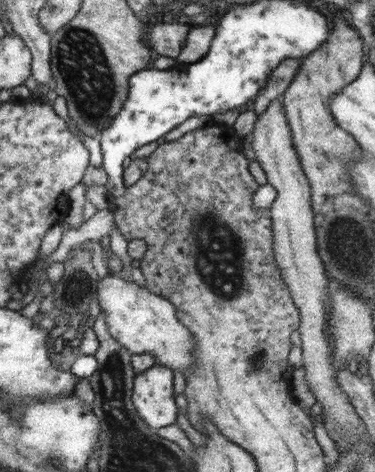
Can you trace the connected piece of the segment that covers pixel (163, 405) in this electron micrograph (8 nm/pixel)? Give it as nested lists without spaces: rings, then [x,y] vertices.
[[[154,365],[144,372],[135,373],[133,378],[132,400],[140,418],[146,424],[158,430],[176,423],[178,409],[174,395],[173,370],[167,366]]]

